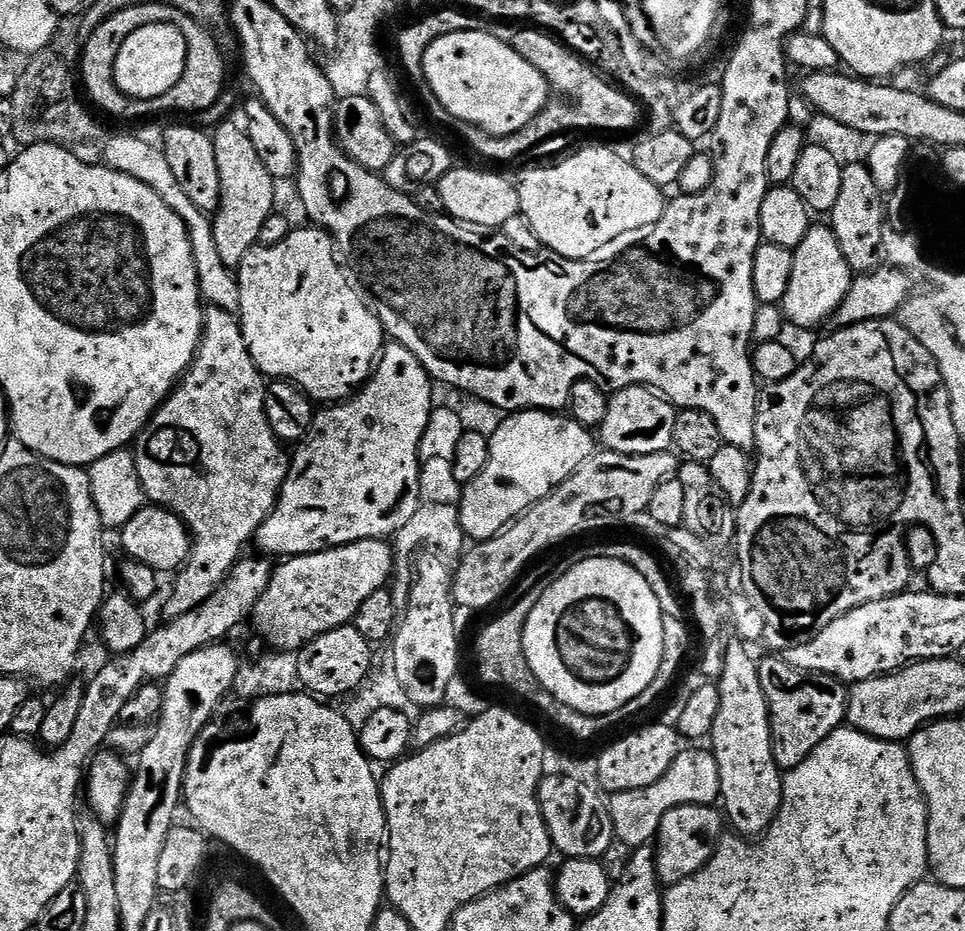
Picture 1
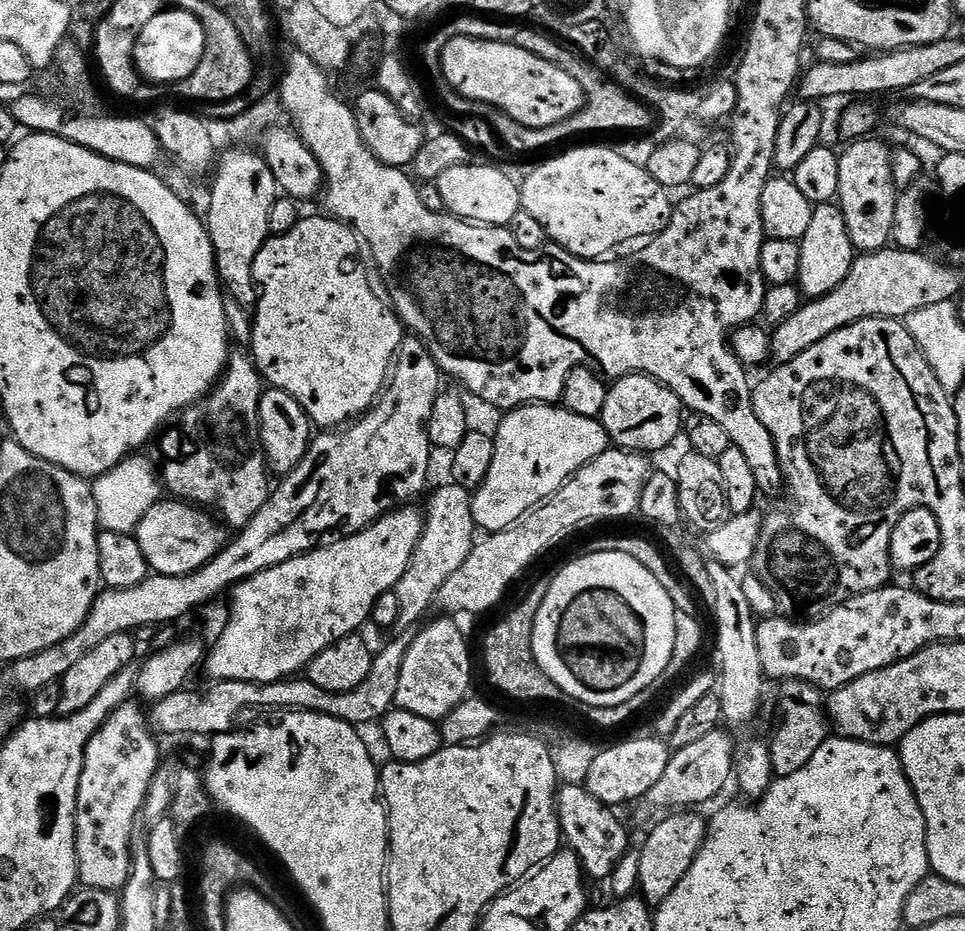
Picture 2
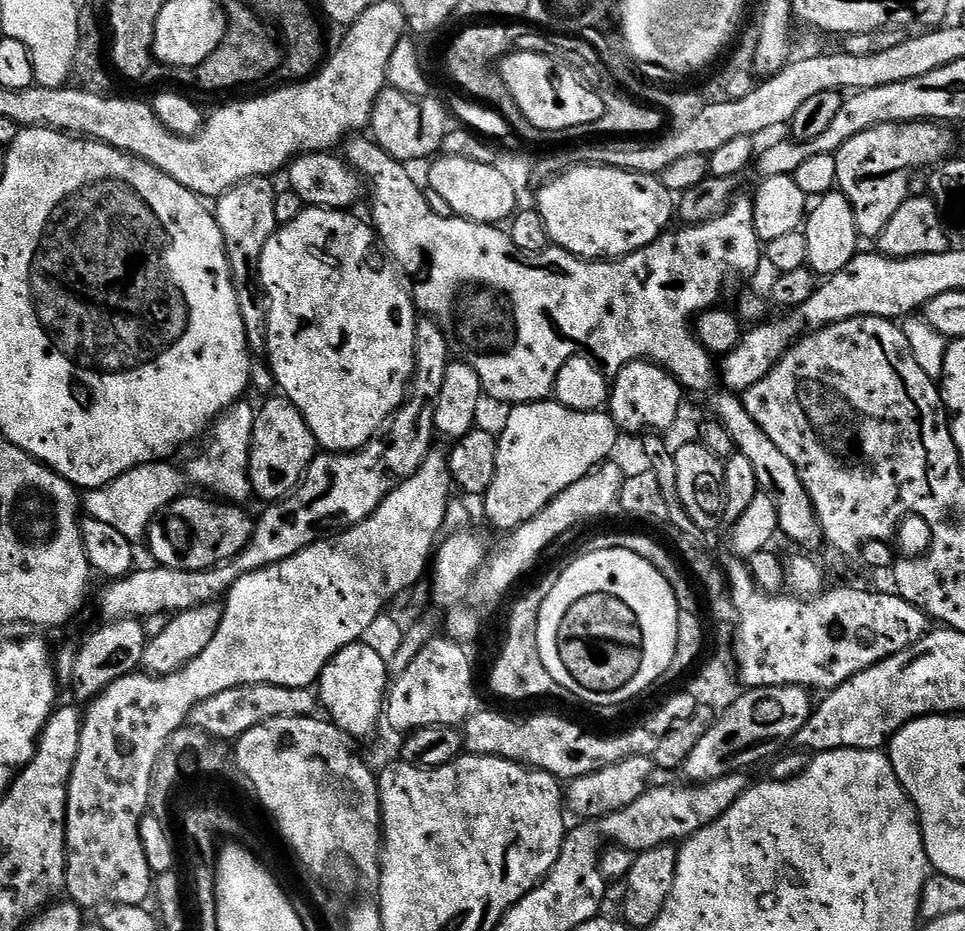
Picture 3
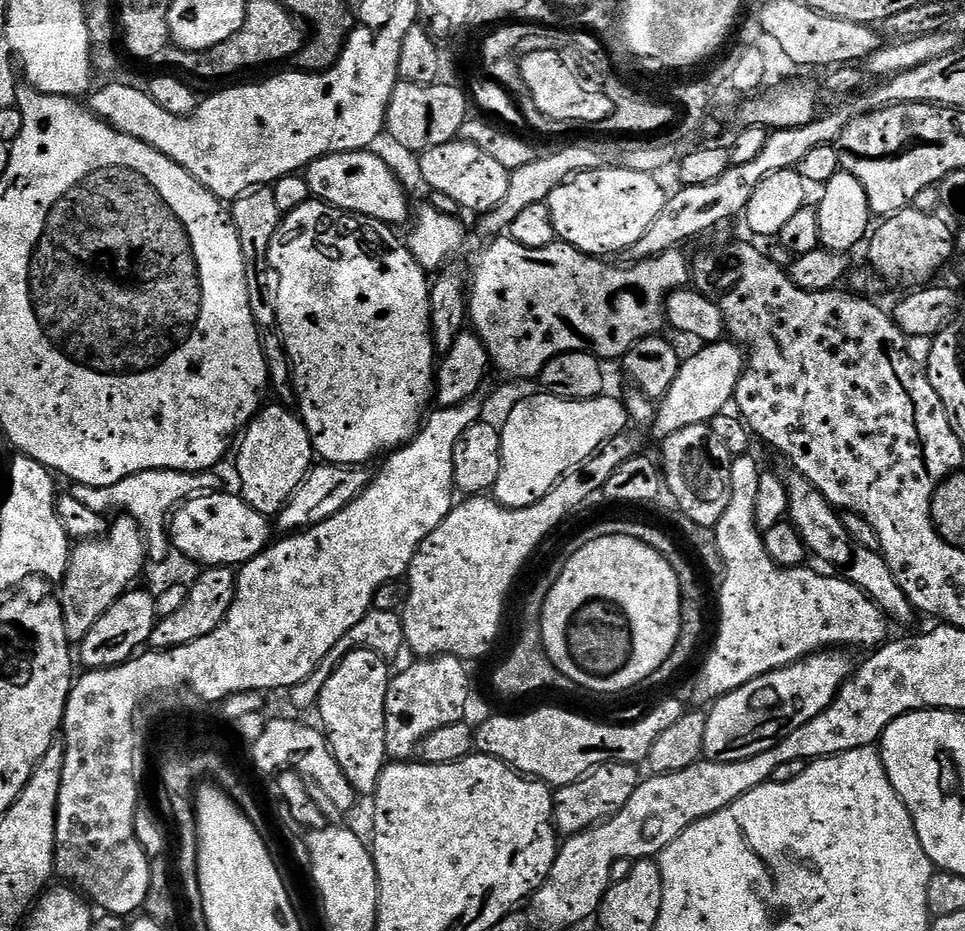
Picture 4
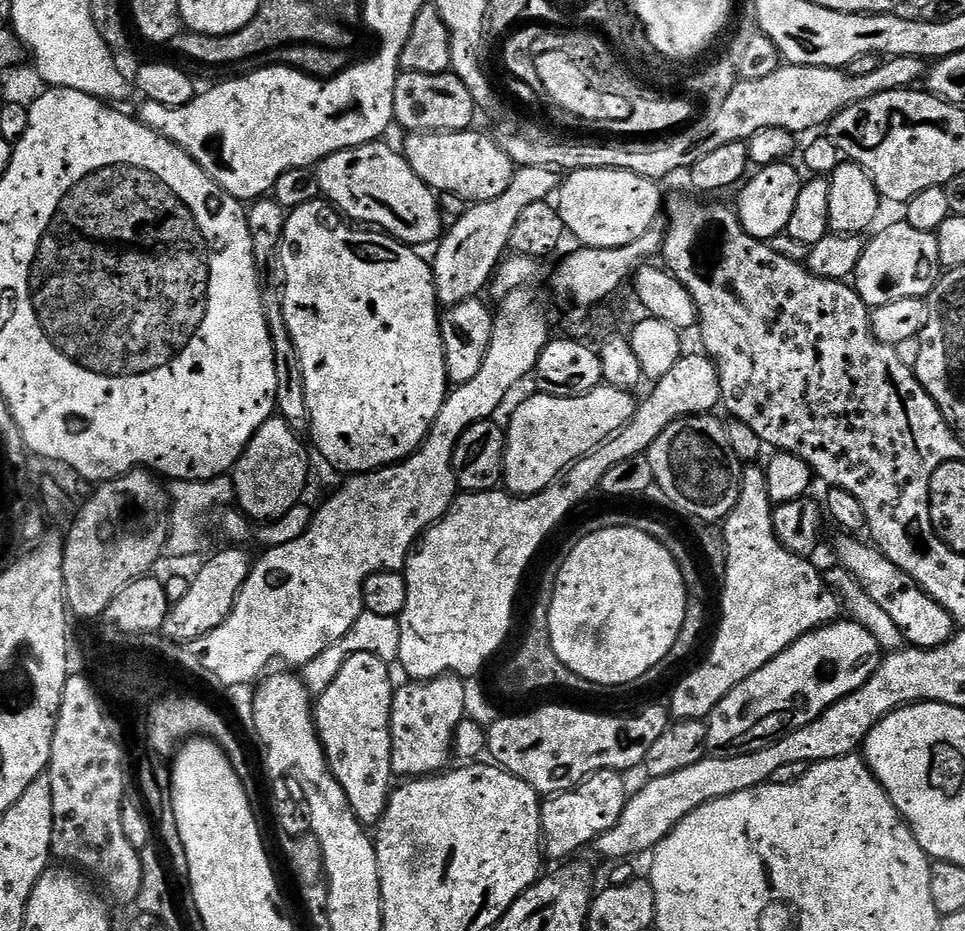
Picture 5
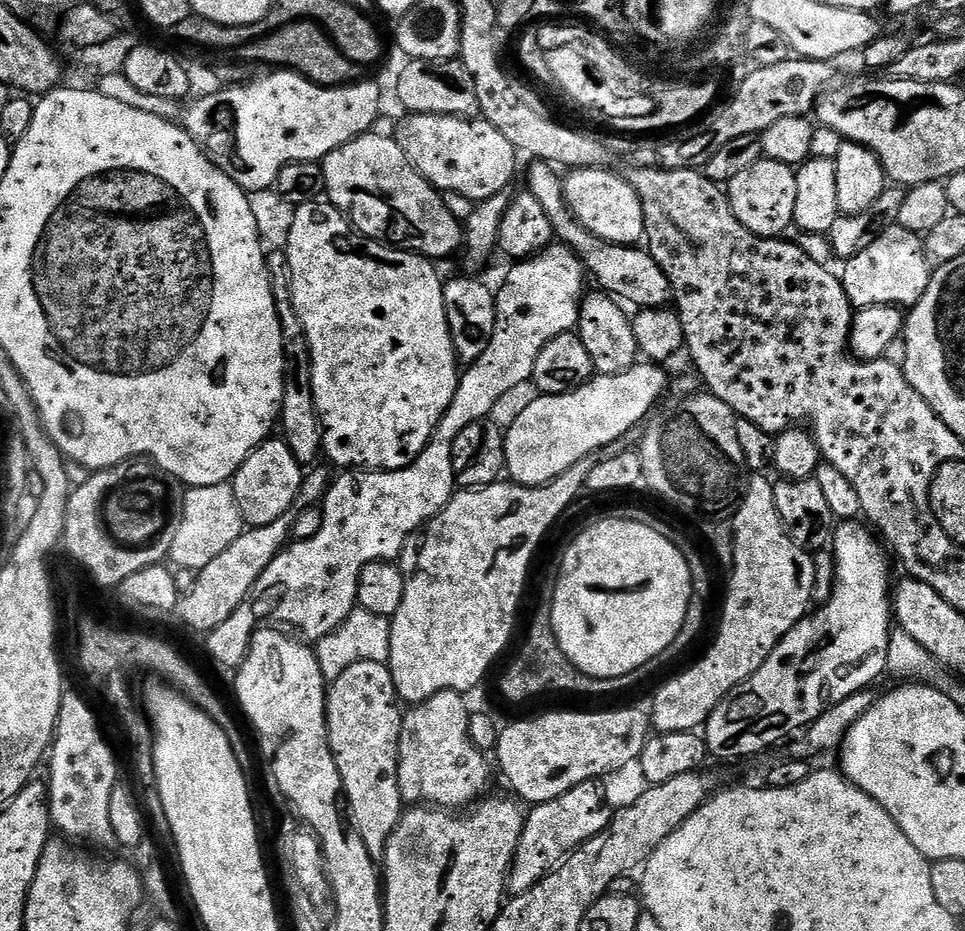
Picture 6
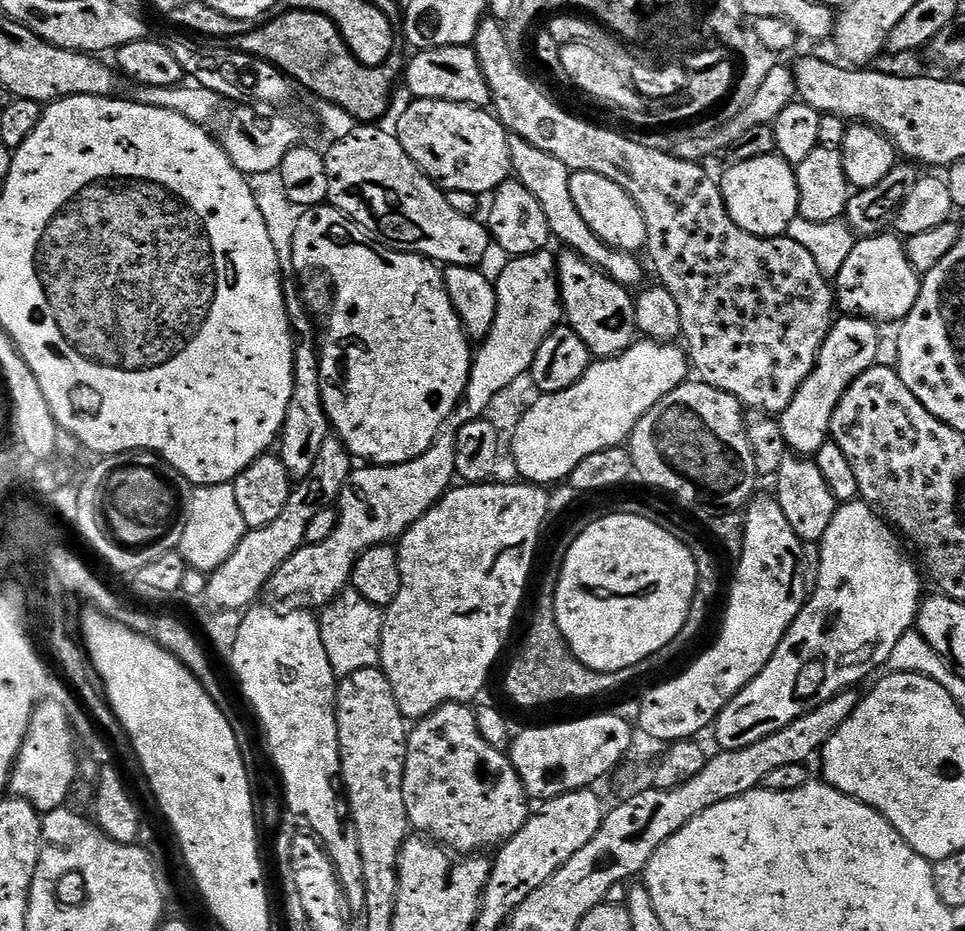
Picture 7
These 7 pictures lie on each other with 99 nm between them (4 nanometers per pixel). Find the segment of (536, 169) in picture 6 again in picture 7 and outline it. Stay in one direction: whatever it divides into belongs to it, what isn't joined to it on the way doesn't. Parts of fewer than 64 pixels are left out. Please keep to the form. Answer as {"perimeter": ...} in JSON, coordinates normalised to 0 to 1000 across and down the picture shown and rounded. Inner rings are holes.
{"perimeter":[[[527,145],[526,156],[528,157],[531,189],[539,193],[541,200],[545,200],[549,208],[553,208],[553,213],[558,213],[573,255],[577,259],[581,258],[585,267],[607,277],[616,287],[621,288],[646,309],[662,310],[668,304],[666,303],[667,288],[662,279],[664,276],[633,266],[631,262],[624,260],[624,256],[620,256],[620,251],[616,251],[616,247],[611,247],[611,243],[607,243],[607,237],[603,234],[603,230],[599,230],[599,221],[595,221],[595,213],[591,208],[593,184],[582,174],[578,174],[574,165],[566,165],[566,161],[558,161],[558,157],[549,157],[549,153],[545,153],[539,146]]]}

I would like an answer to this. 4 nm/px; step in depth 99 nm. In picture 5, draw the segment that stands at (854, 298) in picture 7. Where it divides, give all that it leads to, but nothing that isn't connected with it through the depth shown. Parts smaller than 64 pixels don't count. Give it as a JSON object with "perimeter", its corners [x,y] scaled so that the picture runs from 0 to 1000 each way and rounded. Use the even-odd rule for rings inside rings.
{"perimeter":[[[938,238],[920,241],[895,264],[885,293],[887,315],[901,332],[935,324],[935,320],[961,320],[975,295],[972,256],[969,249],[949,247]]]}

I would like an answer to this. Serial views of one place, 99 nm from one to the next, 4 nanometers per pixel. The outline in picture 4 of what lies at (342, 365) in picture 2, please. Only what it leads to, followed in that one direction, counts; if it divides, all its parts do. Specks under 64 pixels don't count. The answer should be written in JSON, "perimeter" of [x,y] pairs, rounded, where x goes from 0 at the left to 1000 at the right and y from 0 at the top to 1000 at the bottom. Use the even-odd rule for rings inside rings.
{"perimeter":[[[320,213],[313,221],[309,221],[304,228],[297,229],[291,235],[288,247],[282,252],[280,260],[280,269],[278,270],[278,287],[284,293],[286,303],[286,352],[290,358],[290,365],[294,368],[294,379],[298,382],[298,394],[303,396],[303,415],[305,418],[306,429],[311,429],[311,438],[309,437],[309,446],[314,451],[317,462],[321,466],[321,475],[323,476],[323,484],[337,498],[346,498],[349,501],[377,501],[380,494],[385,494],[389,490],[397,491],[399,488],[405,487],[407,483],[420,478],[432,464],[435,463],[435,456],[441,447],[441,439],[445,437],[446,431],[450,425],[450,405],[454,398],[454,379],[448,371],[448,351],[446,350],[446,296],[439,287],[427,276],[427,270],[424,269],[422,261],[418,257],[415,258],[409,253],[407,246],[403,242],[397,241],[394,236],[389,236],[382,232],[370,232],[368,228],[356,228],[353,223],[346,223],[342,219],[336,218],[335,215]]]}

